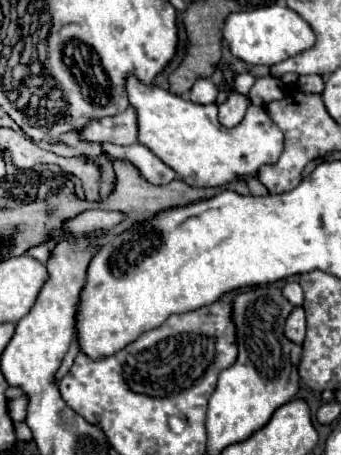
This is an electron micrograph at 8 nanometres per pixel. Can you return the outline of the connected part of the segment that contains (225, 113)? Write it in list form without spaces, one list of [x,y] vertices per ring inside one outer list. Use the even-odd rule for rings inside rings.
[[[231,90],[229,100],[219,106],[219,118],[217,118],[217,120],[219,120],[225,128],[233,128],[233,126],[237,126],[237,124],[243,120],[245,110],[249,108],[249,104],[251,104],[251,102],[249,102],[247,96],[241,96],[241,94],[237,94],[235,90]]]

